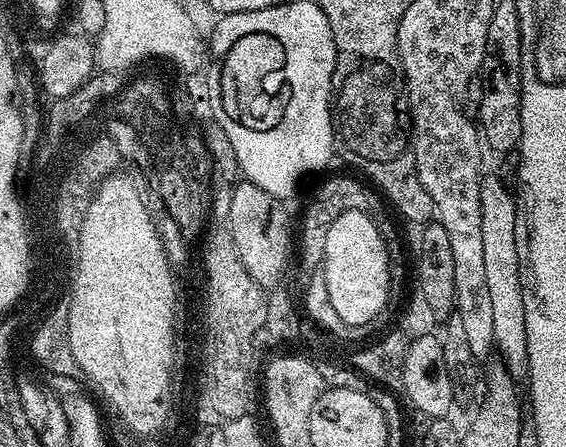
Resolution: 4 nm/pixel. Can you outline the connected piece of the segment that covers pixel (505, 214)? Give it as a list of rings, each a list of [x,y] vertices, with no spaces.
[[[484,177],[479,188],[481,200],[481,245],[485,251],[485,281],[493,307],[493,332],[498,357],[514,376],[527,374],[527,341],[523,281],[519,279],[519,257],[515,239],[515,198],[498,177]]]

